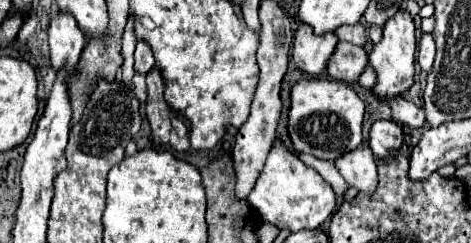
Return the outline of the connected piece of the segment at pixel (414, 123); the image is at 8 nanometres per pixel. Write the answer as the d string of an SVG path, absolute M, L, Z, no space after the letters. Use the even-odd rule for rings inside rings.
M393 98L393 100L387 100L387 104L391 106L393 110L393 118L395 122L399 122L401 126L409 126L411 130L417 130L417 128L423 128L425 124L425 114L423 114L423 108L415 106L413 102L407 102L405 98Z

